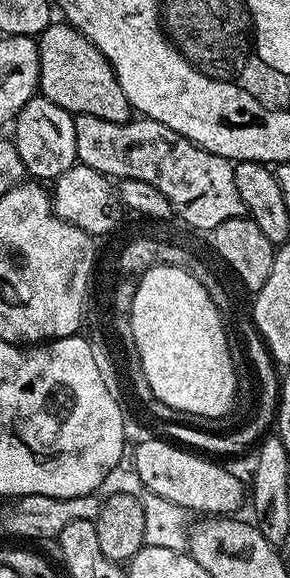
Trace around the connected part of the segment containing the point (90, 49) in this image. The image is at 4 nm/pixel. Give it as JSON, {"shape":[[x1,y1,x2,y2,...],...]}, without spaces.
{"shape":[[53,22,36,37,36,42,40,95,74,116,91,114,107,122,127,122,131,118,127,94,123,94,123,86,119,86,113,67,82,32,70,24]]}

